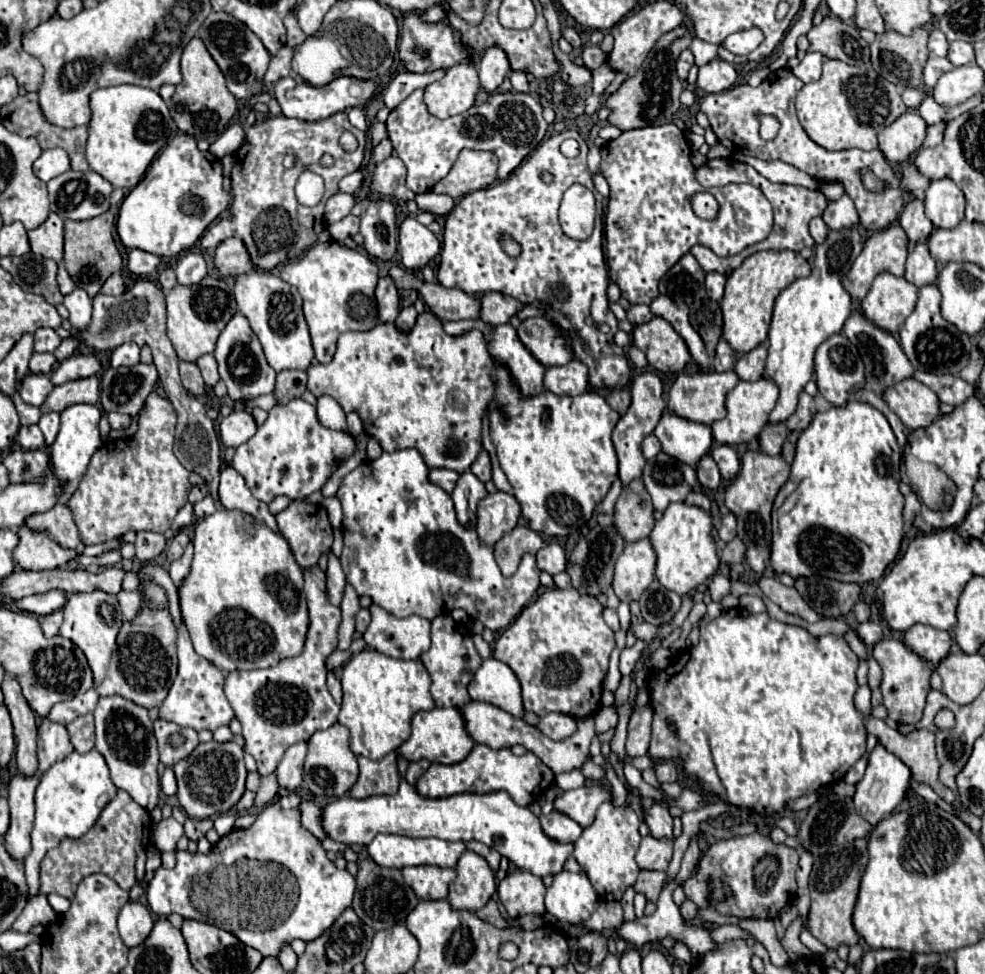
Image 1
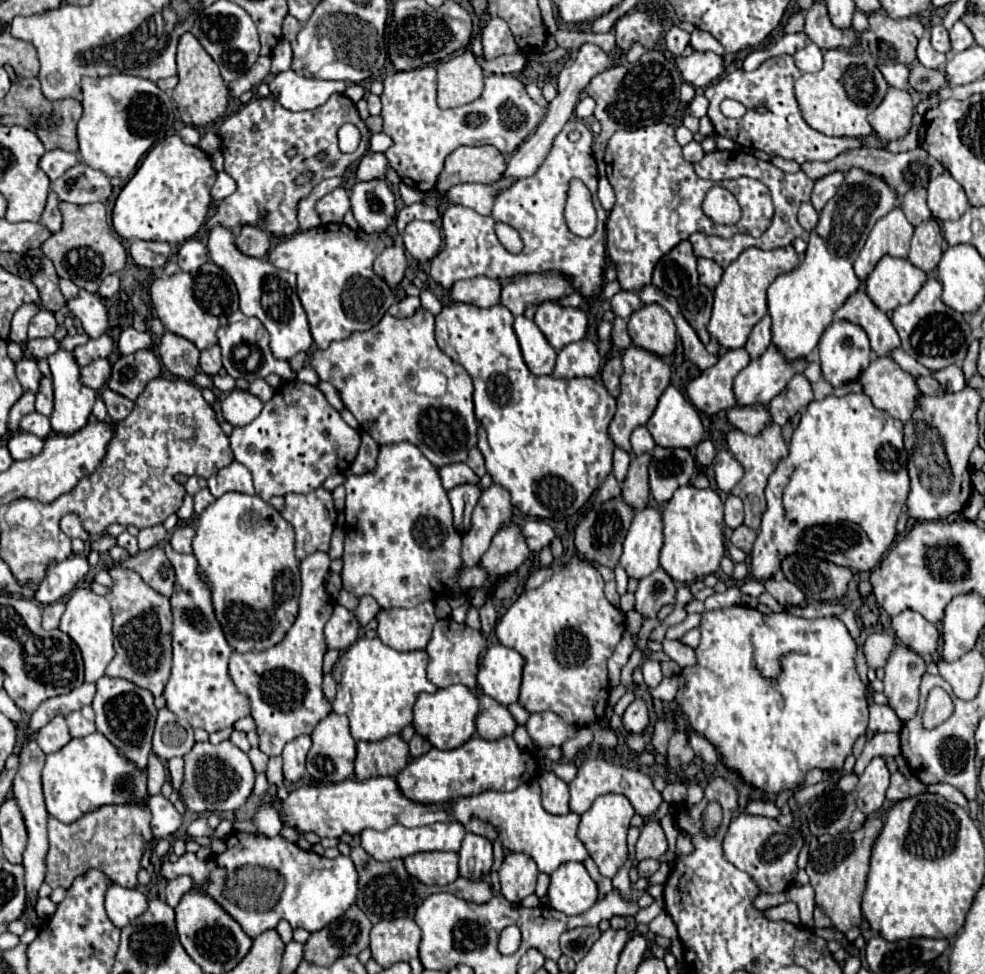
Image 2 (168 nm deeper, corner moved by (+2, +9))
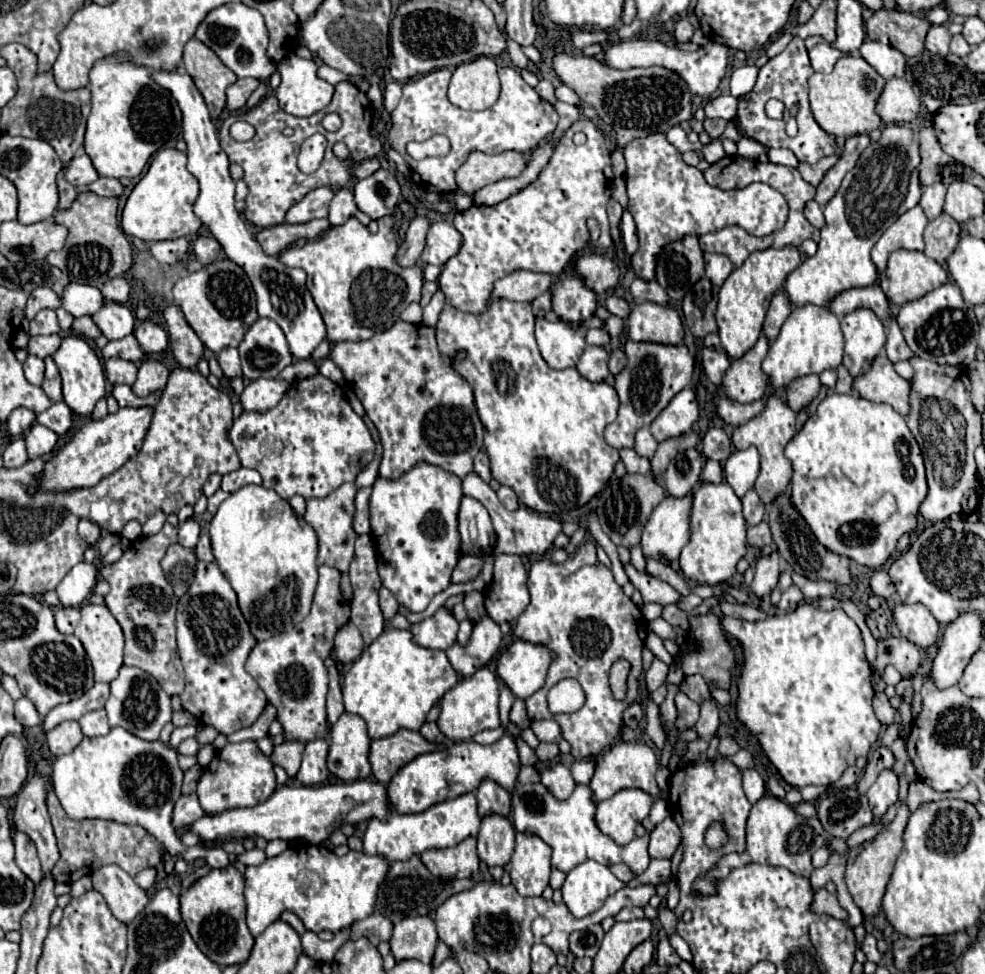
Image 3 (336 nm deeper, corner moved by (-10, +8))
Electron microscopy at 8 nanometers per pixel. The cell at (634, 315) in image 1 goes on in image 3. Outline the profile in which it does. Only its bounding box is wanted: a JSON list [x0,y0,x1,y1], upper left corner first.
[604,295,630,319]

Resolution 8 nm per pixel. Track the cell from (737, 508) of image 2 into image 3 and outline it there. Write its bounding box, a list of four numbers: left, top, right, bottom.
[742,489,766,525]

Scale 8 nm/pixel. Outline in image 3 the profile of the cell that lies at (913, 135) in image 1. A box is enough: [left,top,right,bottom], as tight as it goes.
[876,77,920,123]

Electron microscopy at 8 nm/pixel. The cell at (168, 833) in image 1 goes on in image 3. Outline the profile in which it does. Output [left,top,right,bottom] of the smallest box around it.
[172,793,204,827]

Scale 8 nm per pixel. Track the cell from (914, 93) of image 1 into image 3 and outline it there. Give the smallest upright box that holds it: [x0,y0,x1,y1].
[860,41,906,77]

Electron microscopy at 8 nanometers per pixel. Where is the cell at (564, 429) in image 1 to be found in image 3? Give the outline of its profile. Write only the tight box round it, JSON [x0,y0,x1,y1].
[436,299,620,513]

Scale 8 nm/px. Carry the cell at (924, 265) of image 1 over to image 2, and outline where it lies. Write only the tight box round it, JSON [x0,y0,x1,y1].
[908,220,944,272]

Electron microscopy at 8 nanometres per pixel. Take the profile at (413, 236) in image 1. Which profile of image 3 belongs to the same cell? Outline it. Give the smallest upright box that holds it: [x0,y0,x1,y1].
[422,221,462,265]

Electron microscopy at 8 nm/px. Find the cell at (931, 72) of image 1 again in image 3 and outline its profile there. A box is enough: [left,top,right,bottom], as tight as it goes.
[926,25,950,55]

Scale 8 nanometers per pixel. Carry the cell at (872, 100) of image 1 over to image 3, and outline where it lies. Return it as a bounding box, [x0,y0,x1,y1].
[808,57,884,139]

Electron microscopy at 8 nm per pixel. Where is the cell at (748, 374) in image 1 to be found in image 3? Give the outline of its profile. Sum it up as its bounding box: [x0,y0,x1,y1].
[764,289,792,343]

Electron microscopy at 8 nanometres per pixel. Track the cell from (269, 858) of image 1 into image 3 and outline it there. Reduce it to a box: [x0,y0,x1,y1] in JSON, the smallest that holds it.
[246,845,390,937]

